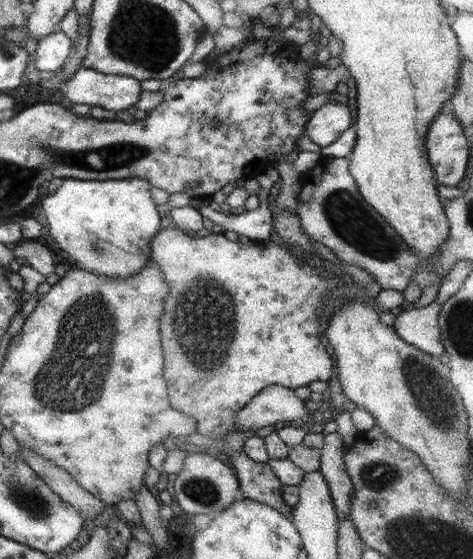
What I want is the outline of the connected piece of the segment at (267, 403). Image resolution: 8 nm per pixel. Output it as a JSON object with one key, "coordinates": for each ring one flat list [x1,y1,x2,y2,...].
{"coordinates":[[272,384,256,392,241,410,235,414,233,428,236,431,257,431,277,422,301,420,305,433,313,426,304,401,280,384]]}

